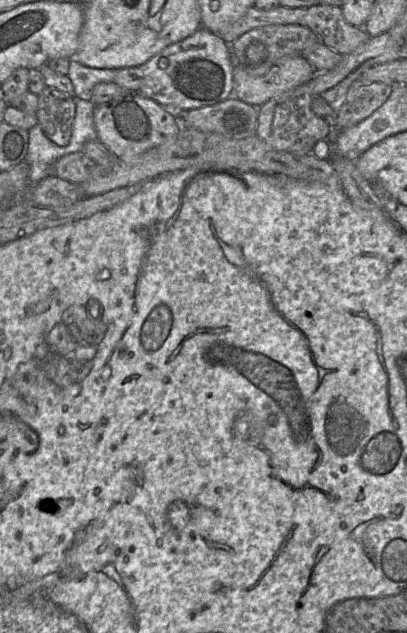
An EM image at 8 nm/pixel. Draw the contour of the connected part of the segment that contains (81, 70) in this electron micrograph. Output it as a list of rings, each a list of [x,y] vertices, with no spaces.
[[[70,59],[67,76],[74,87],[75,96],[90,101],[94,86],[99,83],[113,82],[115,72],[115,69],[92,68]]]

